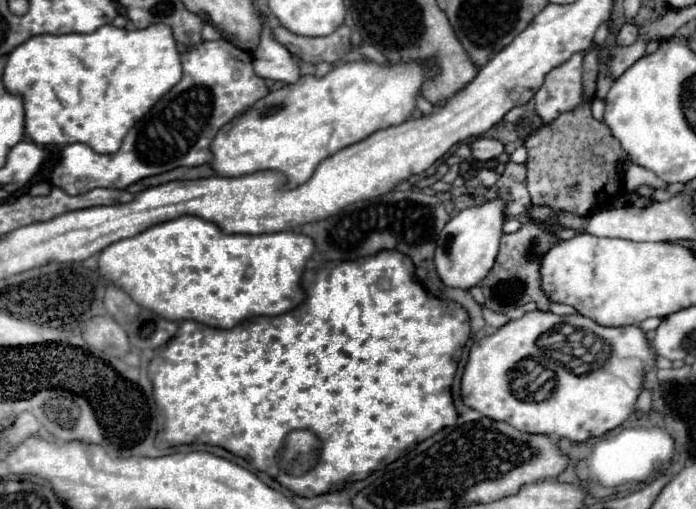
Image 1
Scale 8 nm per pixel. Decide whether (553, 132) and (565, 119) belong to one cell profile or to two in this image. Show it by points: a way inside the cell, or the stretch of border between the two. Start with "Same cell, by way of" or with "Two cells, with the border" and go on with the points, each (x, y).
Same cell, by way of (557, 125)

